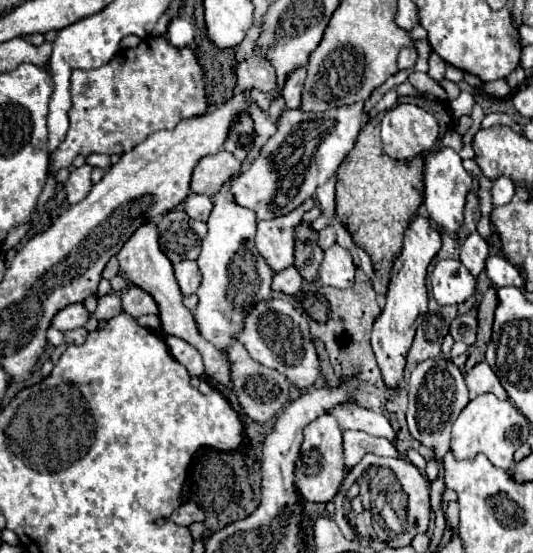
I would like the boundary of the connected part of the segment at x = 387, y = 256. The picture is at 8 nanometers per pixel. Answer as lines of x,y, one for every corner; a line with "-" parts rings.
370,119
358,139
354,149
346,155
338,167
336,181
336,211
342,225
350,231
352,239
370,255
374,263
372,287
376,293
386,295
392,263
402,251
402,237
416,215
424,199
422,183
422,157
414,161
394,161
380,145
380,125
378,119

